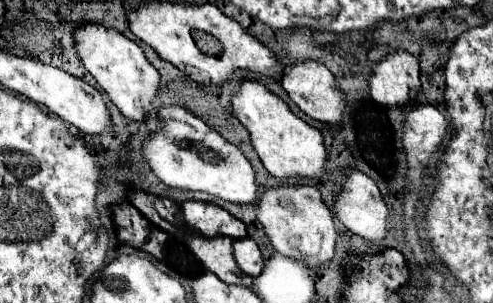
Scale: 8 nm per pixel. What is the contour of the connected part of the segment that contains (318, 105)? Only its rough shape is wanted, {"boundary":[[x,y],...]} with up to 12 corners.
{"boundary":[[318,61],[282,71],[280,83],[308,117],[338,123],[342,93]]}

